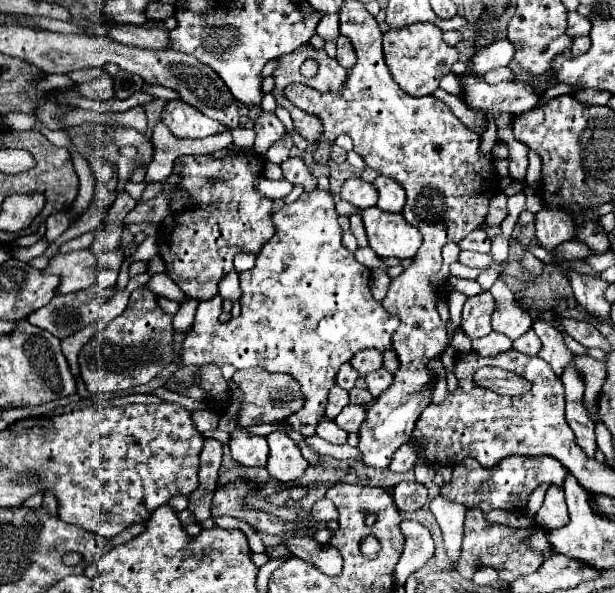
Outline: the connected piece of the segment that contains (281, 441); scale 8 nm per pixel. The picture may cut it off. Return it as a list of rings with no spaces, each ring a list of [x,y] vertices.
[[[280,430],[268,434],[266,440],[270,446],[270,456],[266,464],[270,476],[280,484],[298,482],[298,478],[308,468],[308,462],[304,460],[298,444],[286,432]]]

